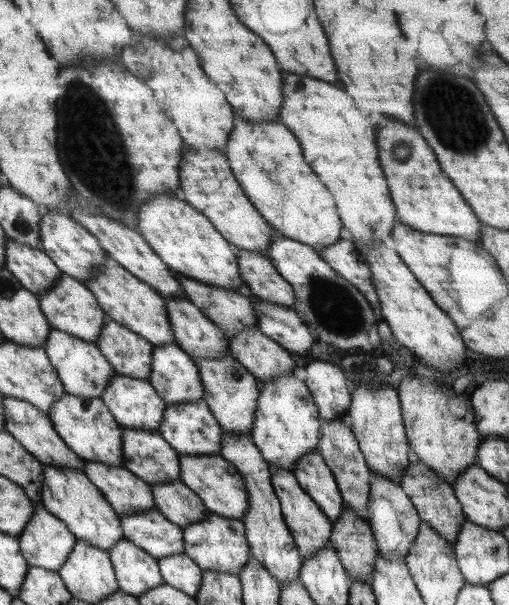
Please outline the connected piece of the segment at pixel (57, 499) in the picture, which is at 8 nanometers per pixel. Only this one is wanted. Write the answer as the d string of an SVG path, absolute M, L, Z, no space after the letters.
M43 465L43 476L40 492L41 507L63 522L76 540L82 540L99 550L107 551L118 540L123 539L119 517L82 470Z

